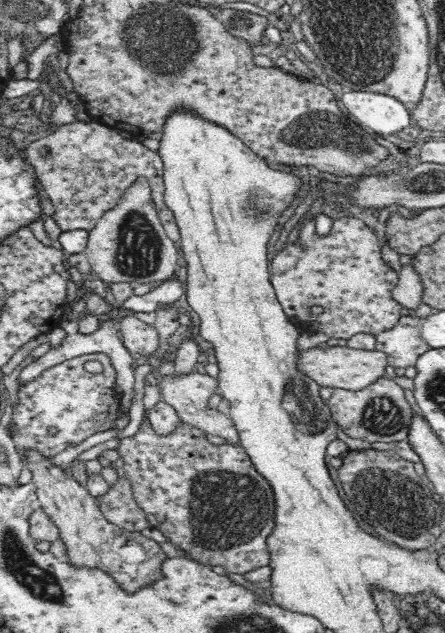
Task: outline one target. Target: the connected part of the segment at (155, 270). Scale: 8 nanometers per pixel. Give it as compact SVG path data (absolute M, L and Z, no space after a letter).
M146 177L136 179L121 200L88 232L84 253L95 274L107 284L156 285L175 274L177 248L165 232Z

